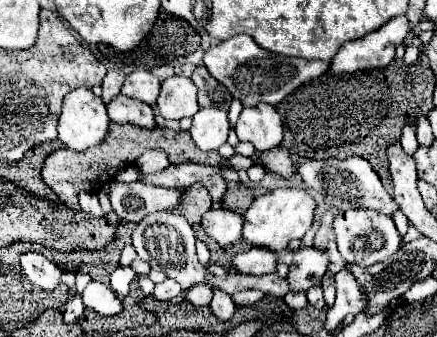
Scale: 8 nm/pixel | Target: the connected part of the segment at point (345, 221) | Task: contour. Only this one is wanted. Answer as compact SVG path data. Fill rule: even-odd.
M350 209L334 217L333 228L338 249L346 263L358 263L360 267L370 267L378 261L384 261L394 251L398 251L402 237L392 221L392 217L382 215L380 211L370 209Z

